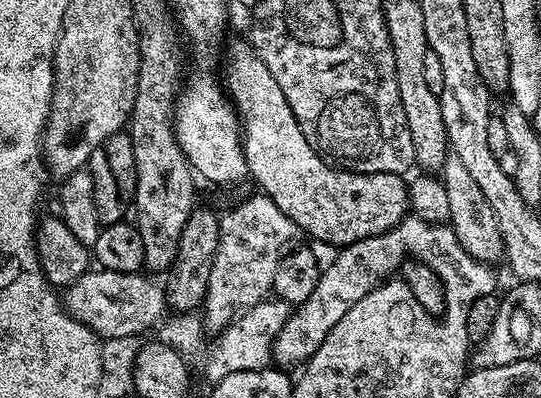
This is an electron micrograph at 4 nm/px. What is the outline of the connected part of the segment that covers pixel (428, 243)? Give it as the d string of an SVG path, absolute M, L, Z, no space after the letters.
M407 215L395 229L390 229L386 233L381 233L375 237L368 239L360 239L356 243L347 245L337 250L338 258L331 263L330 266L321 270L316 287L312 291L312 295L308 295L308 299L304 299L302 305L297 306L287 316L286 322L276 335L274 340L274 350L272 352L272 361L278 367L290 367L286 365L301 366L309 361L311 355L320 347L320 343L324 343L324 339L332 331L332 327L336 327L336 323L340 323L340 319L344 319L344 315L348 315L348 311L356 303L360 303L360 299L364 299L364 295L368 295L376 286L382 282L391 280L401 270L402 265L408 259L415 261L423 261L428 267L432 267L432 271L436 271L436 275L442 280L442 286L446 288L448 294L448 305L452 310L453 316L458 319L465 318L468 307L476 299L480 299L484 295L494 293L494 273L489 264L485 261L476 261L472 255L468 255L468 251L464 251L464 247L458 242L458 236L455 235L449 224L439 223L429 225L427 221L422 221L419 217Z

